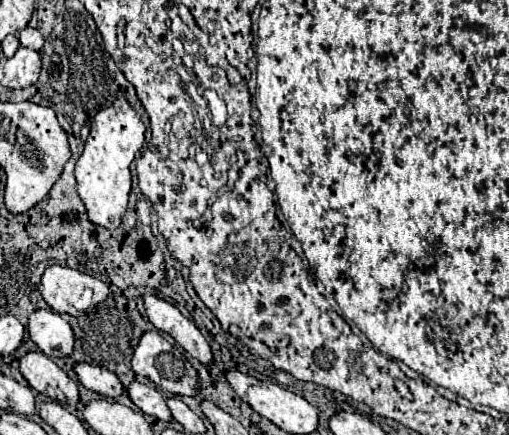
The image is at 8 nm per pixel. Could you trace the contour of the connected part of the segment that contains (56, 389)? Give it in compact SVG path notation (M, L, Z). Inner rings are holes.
M25 353L19 359L19 371L31 389L59 401L61 405L75 405L79 401L77 383L71 381L45 353Z

